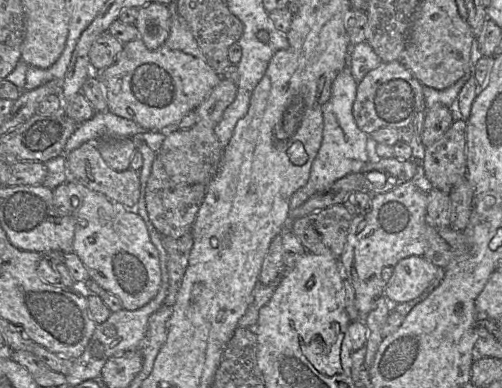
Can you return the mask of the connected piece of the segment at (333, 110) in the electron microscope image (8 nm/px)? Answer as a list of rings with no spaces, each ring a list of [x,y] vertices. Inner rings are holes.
[[[348,46],[346,65],[333,81],[331,97],[324,106],[323,143],[312,165],[308,182],[291,197],[291,211],[301,206],[316,193],[328,189],[339,179],[349,174],[361,172],[362,168],[370,162],[367,151],[367,142],[370,137],[359,129],[353,115],[353,104],[356,99],[358,84],[351,72],[352,47],[354,46]]]

